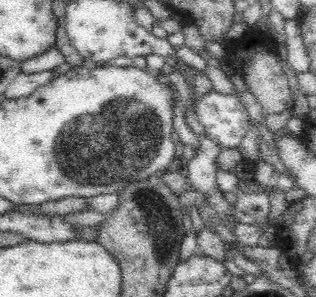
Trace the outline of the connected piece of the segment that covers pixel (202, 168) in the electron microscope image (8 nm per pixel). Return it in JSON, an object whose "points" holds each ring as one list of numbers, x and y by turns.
{"points":[[207,136,199,138,203,148,197,152,192,160,180,162,187,170,187,177,191,183,191,189,206,196,211,206,218,212,219,216,229,214,229,204,225,201,224,193,216,184,217,156,223,152,213,140]]}

